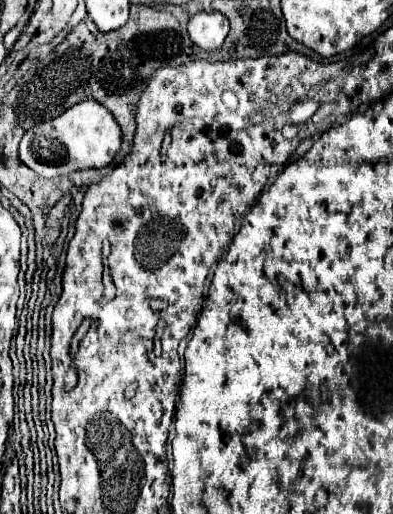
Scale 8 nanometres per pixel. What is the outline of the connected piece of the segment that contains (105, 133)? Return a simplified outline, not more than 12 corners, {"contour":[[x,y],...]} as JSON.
{"contour":[[93,98],[27,130],[23,164],[55,178],[105,168],[121,128]]}

